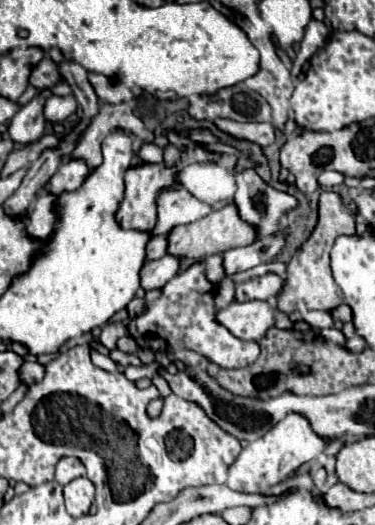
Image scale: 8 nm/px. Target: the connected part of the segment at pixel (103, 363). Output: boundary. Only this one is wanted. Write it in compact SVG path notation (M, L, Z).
M91 351L91 359L93 359L93 363L95 363L99 369L105 369L105 371L117 371L117 365L115 365L109 357L105 357L105 355L97 353L97 351Z

